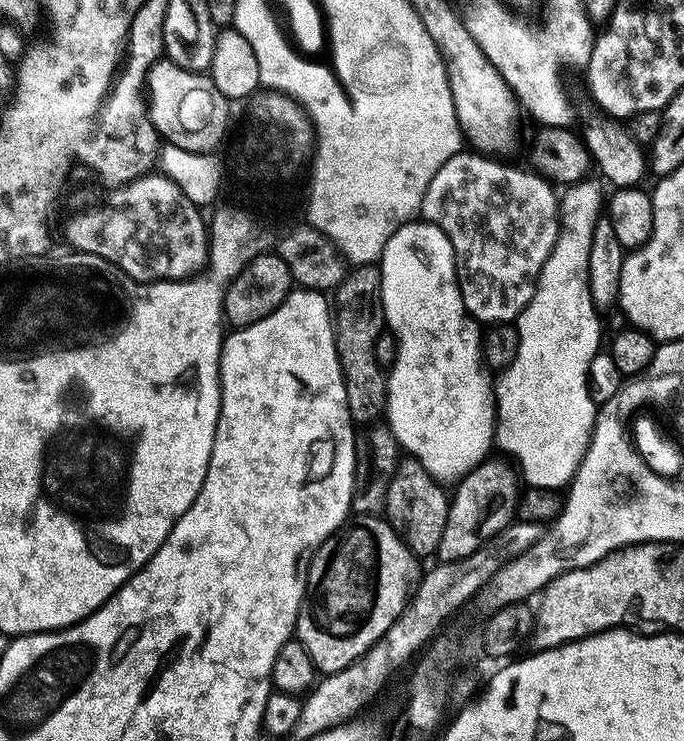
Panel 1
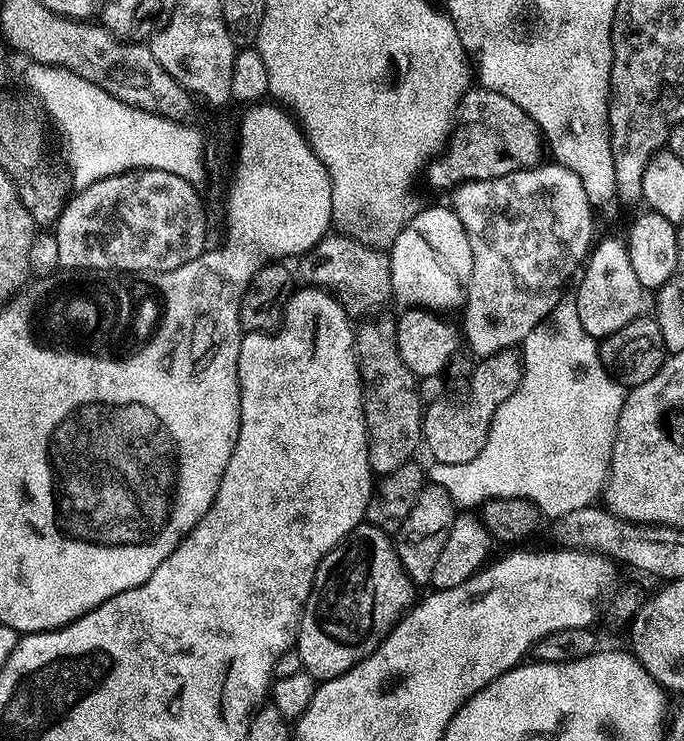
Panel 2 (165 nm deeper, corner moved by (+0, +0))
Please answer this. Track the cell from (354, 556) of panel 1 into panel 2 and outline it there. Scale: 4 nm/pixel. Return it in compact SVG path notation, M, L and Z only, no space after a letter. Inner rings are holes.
M367 522L358 525L348 539L322 558L314 574L312 589L300 615L300 627L296 629L294 650L300 655L301 669L309 672L317 682L346 674L346 670L366 659L380 645L397 620L408 611L414 600L412 591L414 585L398 562L396 545L389 533Z

